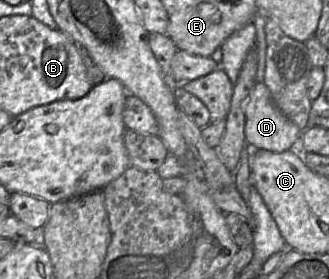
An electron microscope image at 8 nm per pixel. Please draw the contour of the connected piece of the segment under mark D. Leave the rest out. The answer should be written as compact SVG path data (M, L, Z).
M264 82L251 90L245 117L246 143L254 150L281 153L298 148L302 130L275 106Z

